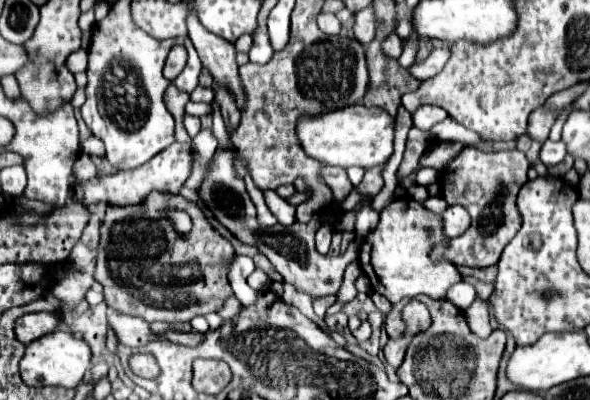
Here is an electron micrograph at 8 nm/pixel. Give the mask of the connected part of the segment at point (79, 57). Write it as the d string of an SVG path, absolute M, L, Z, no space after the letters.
M82 48L72 53L67 59L66 66L73 74L85 71L88 63L87 52Z

